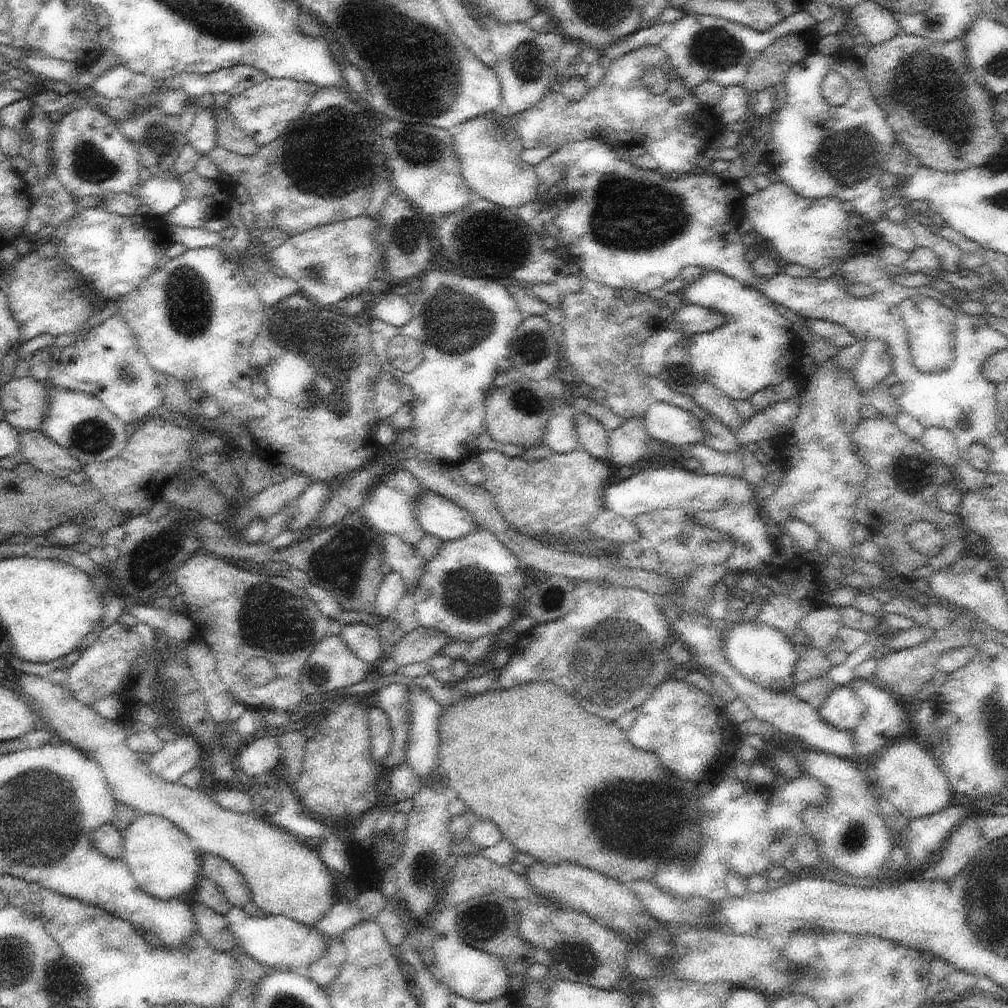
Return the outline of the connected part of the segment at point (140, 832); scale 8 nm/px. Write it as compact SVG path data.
M143 814L127 826L123 832L121 862L125 862L143 892L163 902L173 898L185 900L189 890L195 890L201 878L201 860L193 840L189 840L189 836L181 832L181 828L177 828L173 822L155 814Z

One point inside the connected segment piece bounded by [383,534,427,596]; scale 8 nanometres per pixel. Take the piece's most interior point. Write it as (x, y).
(404, 560)

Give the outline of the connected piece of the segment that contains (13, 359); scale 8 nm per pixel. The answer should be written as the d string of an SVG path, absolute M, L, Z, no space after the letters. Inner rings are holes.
M31 250L31 254L27 256L19 256L19 262L13 268L11 274L11 288L7 292L9 298L9 310L13 314L13 318L19 322L19 344L15 344L15 348L9 350L9 354L3 358L3 368L1 368L1 382L5 384L9 378L13 378L15 374L15 366L17 366L17 348L39 336L39 334L51 334L53 338L61 336L61 334L69 334L75 332L79 336L85 336L89 330L83 330L85 322L95 316L97 312L87 308L87 298L85 296L97 296L101 302L105 302L97 290L93 290L93 286L89 286L87 282L81 280L81 276L73 270L69 270L61 258L61 254L57 258L39 258L35 254L35 250ZM75 280L79 280L79 284L75 284ZM83 290L83 292L81 292Z

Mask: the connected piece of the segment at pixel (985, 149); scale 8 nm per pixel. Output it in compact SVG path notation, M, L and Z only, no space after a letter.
M901 30L891 40L871 46L867 56L859 62L863 64L863 74L877 106L887 114L887 122L895 132L897 142L917 156L921 166L943 172L963 172L967 168L995 164L999 160L999 150L1007 138L997 130L999 120L993 114L995 98L967 68L967 48L963 38L951 42L933 42L929 38L909 36L905 30Z

